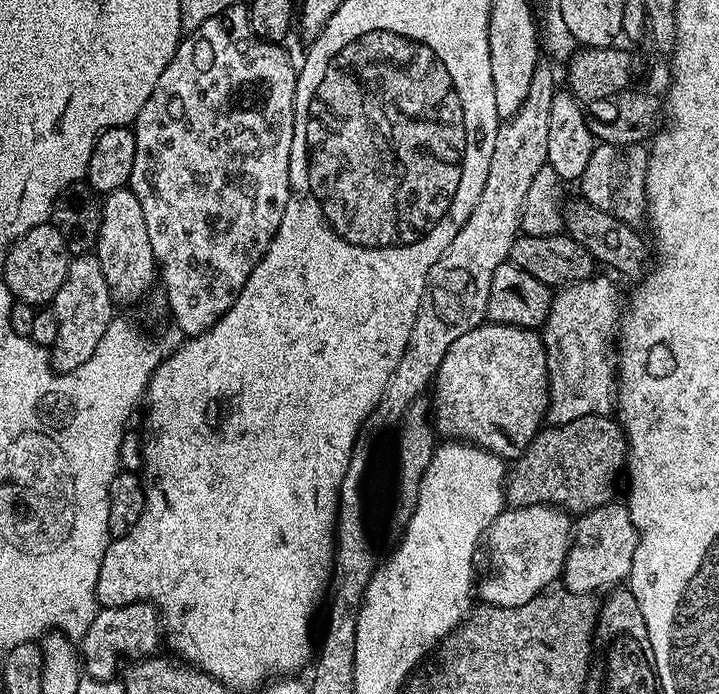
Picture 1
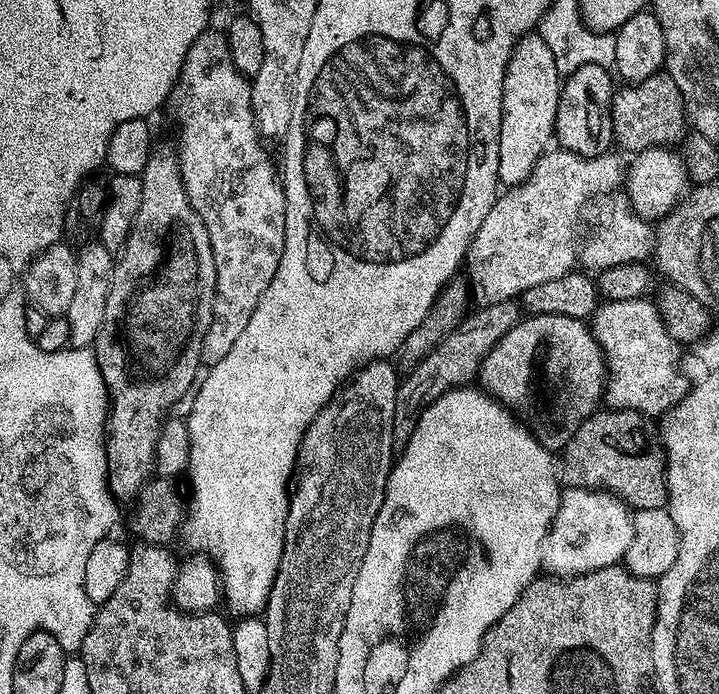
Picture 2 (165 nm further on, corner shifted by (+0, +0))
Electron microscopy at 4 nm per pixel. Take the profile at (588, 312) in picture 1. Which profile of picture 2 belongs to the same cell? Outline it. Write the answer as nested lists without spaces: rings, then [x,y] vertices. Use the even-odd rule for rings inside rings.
[[[651,299],[609,300],[601,303],[590,317],[590,331],[596,338],[599,351],[608,359],[608,372],[612,377],[606,380],[606,396],[613,409],[633,408],[643,412],[645,417],[656,418],[676,407],[690,387],[687,375],[682,371],[682,352],[664,325],[664,317]]]

